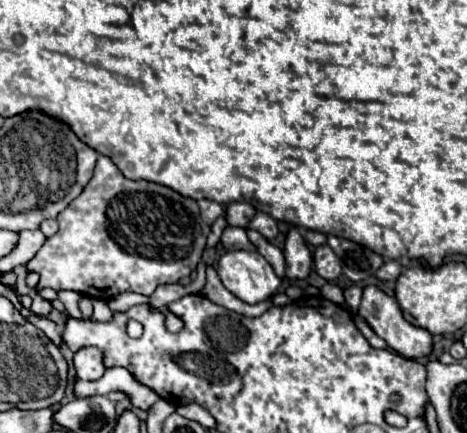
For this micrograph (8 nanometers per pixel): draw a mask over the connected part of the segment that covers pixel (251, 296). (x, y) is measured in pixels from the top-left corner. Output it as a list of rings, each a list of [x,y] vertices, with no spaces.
[[[253,251],[223,253],[217,263],[217,273],[223,285],[249,305],[271,299],[281,285],[267,259]]]

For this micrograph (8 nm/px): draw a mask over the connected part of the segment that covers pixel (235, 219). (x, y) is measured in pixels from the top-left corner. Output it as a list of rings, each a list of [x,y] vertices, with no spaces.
[[[229,203],[225,207],[225,217],[227,217],[227,223],[231,227],[247,227],[249,221],[255,217],[255,207],[251,207],[249,203]]]

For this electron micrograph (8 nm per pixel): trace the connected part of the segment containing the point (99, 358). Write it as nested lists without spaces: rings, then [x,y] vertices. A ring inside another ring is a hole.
[[[83,347],[75,353],[73,365],[77,371],[79,379],[85,381],[95,381],[103,375],[105,365],[103,365],[103,351],[97,347]]]

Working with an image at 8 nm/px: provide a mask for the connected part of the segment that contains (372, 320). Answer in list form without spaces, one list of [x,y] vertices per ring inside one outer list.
[[[367,285],[363,289],[363,301],[359,305],[359,313],[367,319],[367,323],[373,327],[373,331],[387,341],[387,345],[397,351],[401,357],[407,357],[407,359],[419,359],[419,357],[425,357],[433,351],[433,335],[421,327],[415,327],[411,323],[407,323],[403,319],[403,313],[397,305],[397,301],[393,297],[389,297],[387,293],[383,293],[379,287],[375,285]]]

